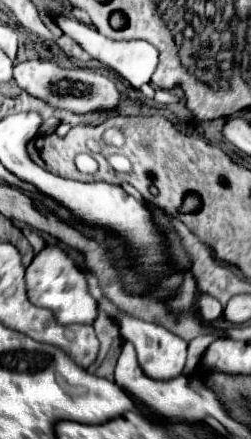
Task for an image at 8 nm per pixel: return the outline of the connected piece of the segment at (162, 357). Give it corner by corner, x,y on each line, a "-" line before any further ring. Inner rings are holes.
82,267
82,273
84,273
84,277
86,277
90,295
92,295
92,297
96,299
96,303
98,303
98,309
104,311
110,319
114,319
116,325
118,325
118,329
120,329
120,337
122,337
124,341
128,341
128,343
134,345
134,349
136,349
136,353
138,353
138,363
140,363
142,371
144,371
148,377
152,377
152,379
172,379
172,377
180,375
182,369
184,369
184,361
186,361
186,341
180,339
178,335
170,333
170,331
164,329
162,325
154,325
154,323
142,321
142,319
136,319
136,317
132,317
132,315
126,315
124,311
120,311
120,309
104,295
104,291
102,291
96,275
94,275
90,269

